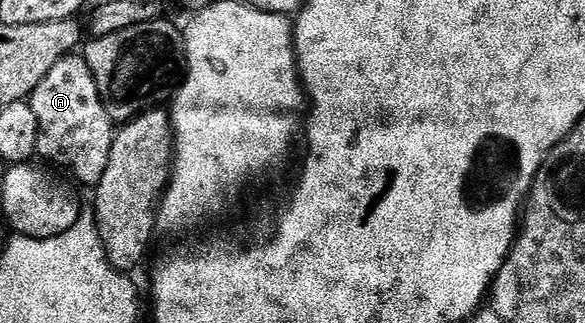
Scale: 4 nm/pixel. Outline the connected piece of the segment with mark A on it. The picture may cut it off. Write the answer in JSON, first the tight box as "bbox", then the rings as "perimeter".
{"bbox":[28,55,116,186],"perimeter":[[[67,55],[60,59],[60,63],[56,63],[44,79],[40,79],[28,100],[38,124],[37,156],[43,157],[43,162],[65,171],[79,186],[98,186],[108,167],[108,155],[112,155],[116,123],[100,99],[96,79],[85,56]]]}

